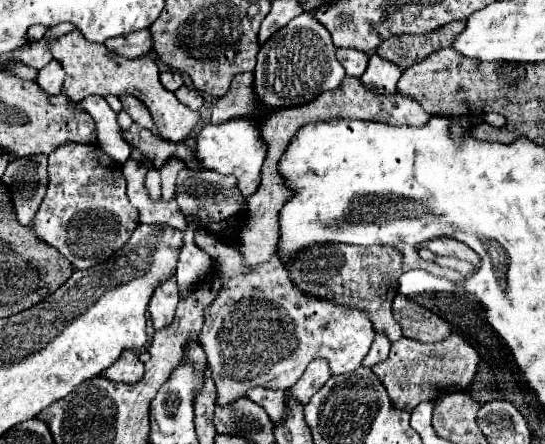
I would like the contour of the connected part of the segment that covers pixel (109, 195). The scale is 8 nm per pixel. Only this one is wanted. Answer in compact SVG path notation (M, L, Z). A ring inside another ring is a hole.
M65 143L49 155L49 187L35 215L33 231L39 239L59 249L61 255L65 255L75 269L87 269L91 265L97 265L103 257L109 257L111 253L121 249L137 225L139 209L135 209L127 201L121 167L117 161L111 161L111 157L107 157L107 153L103 153L99 145Z

